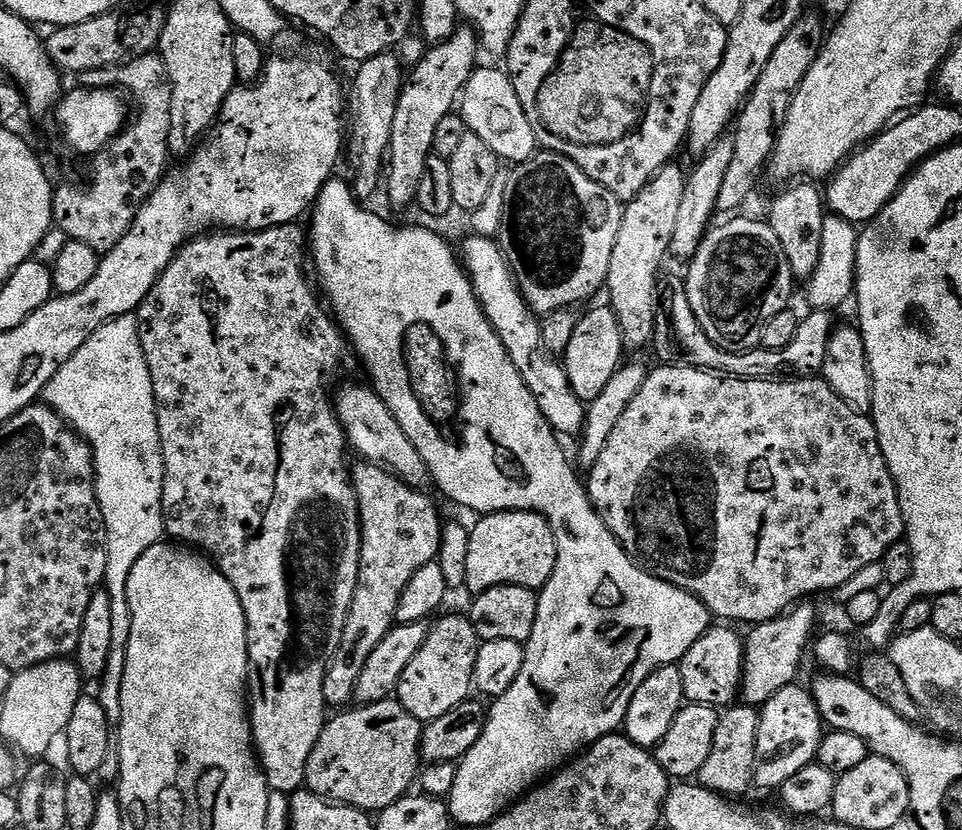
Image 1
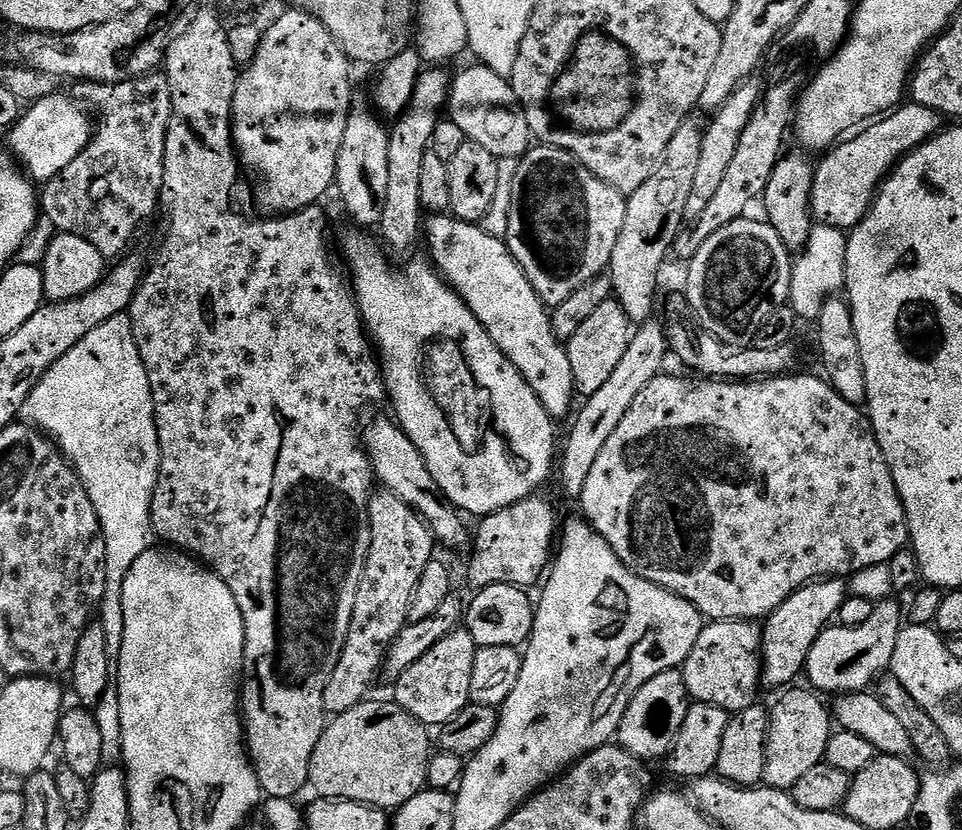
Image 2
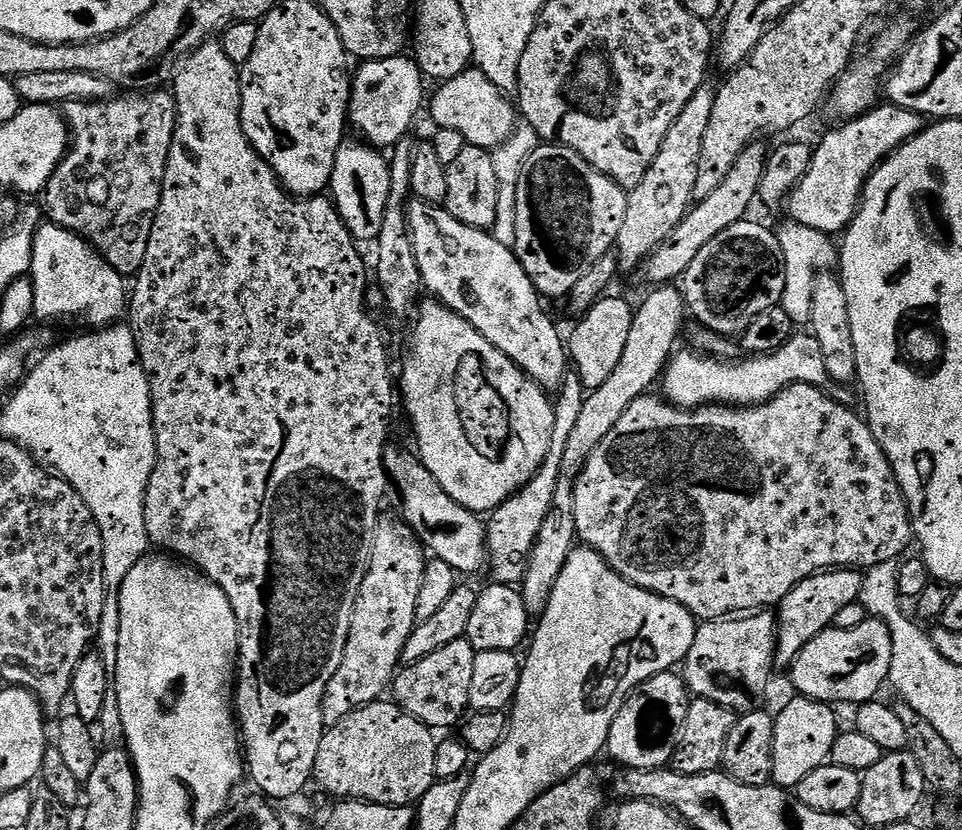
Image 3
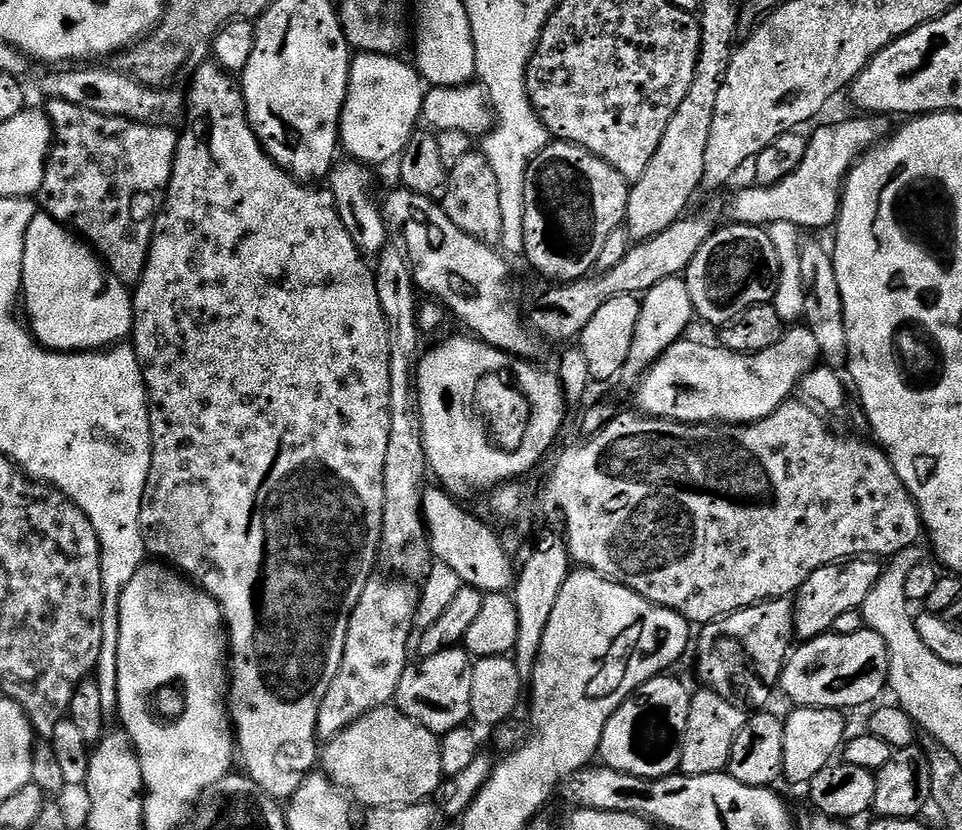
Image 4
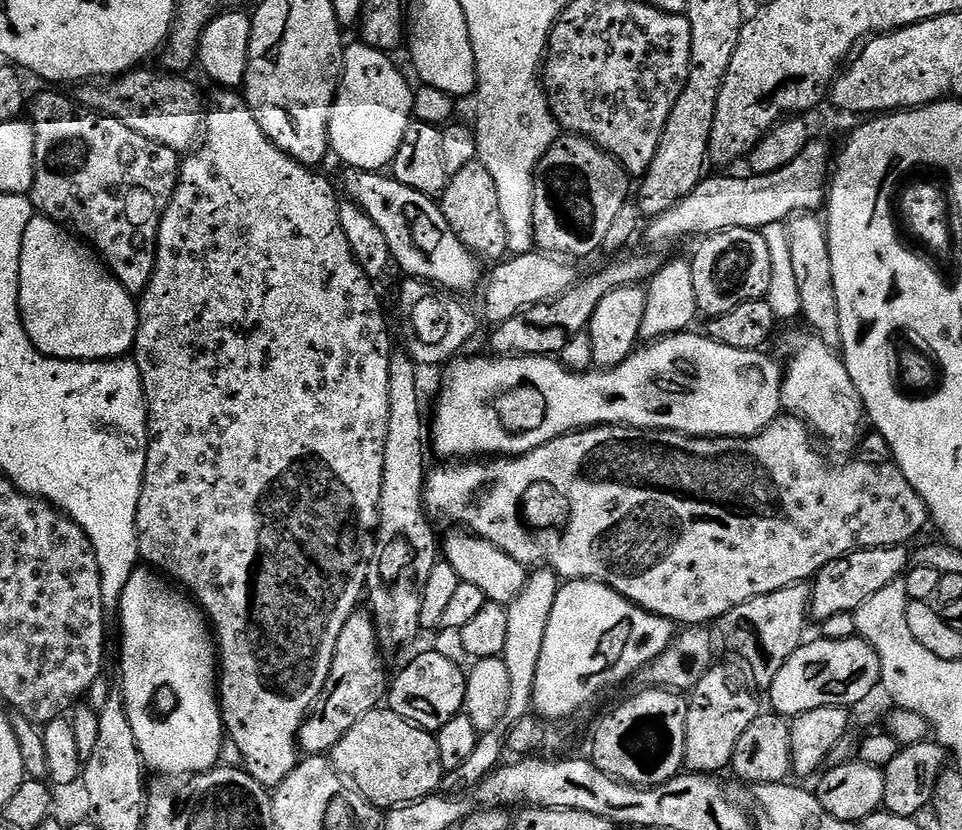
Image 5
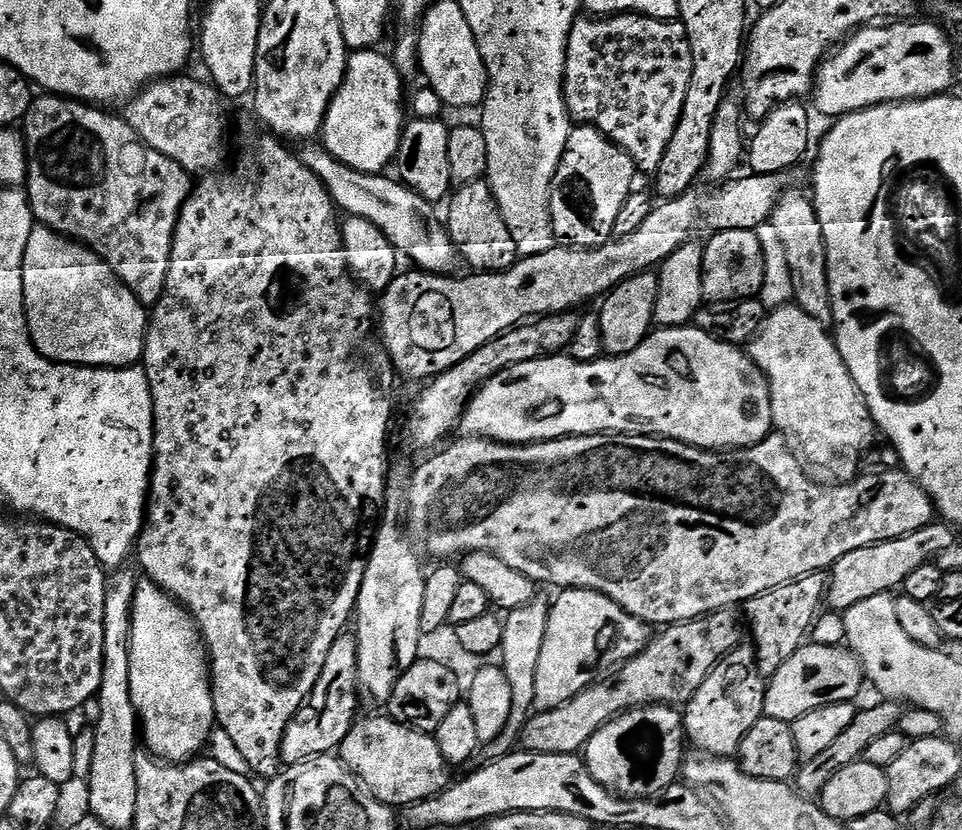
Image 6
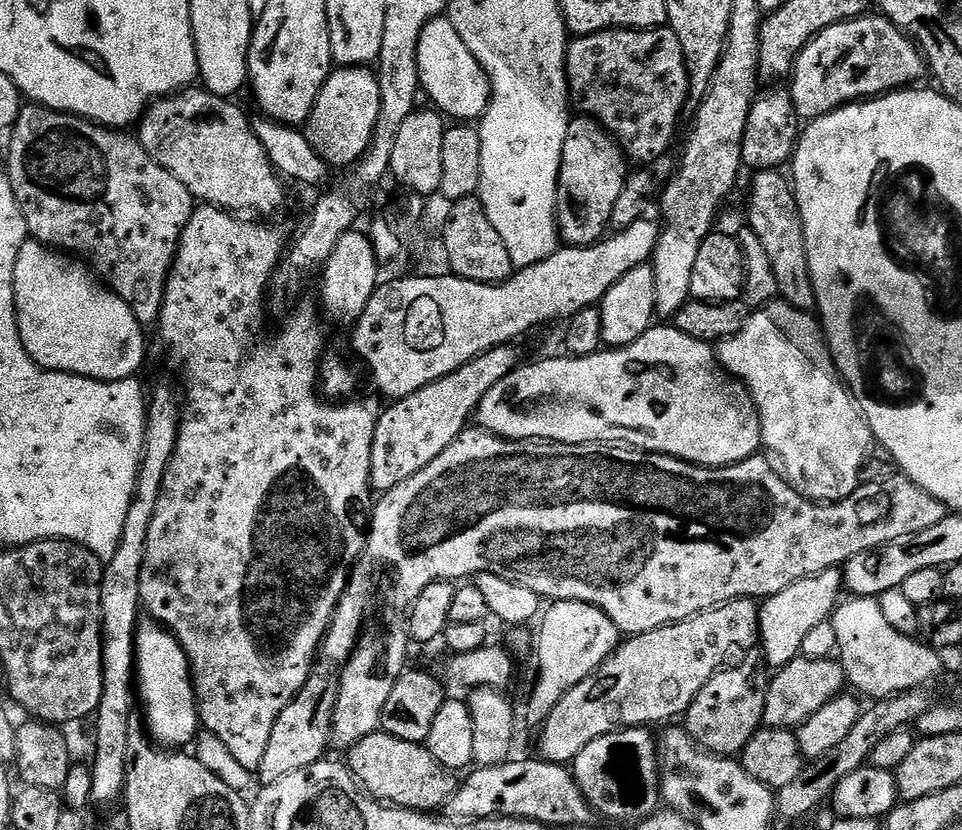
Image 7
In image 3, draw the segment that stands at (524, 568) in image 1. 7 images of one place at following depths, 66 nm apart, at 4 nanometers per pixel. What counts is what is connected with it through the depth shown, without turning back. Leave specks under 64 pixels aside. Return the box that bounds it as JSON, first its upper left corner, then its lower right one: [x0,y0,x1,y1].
[487,374,586,585]

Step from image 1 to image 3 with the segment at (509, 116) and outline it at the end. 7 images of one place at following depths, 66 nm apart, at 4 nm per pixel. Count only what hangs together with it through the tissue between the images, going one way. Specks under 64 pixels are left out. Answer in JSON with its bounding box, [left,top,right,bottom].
[428,67,518,150]

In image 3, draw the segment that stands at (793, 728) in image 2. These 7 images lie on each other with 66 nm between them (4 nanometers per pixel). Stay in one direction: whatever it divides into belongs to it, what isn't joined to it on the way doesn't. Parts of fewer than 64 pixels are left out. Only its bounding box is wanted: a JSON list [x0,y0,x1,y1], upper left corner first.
[772,694,838,790]

